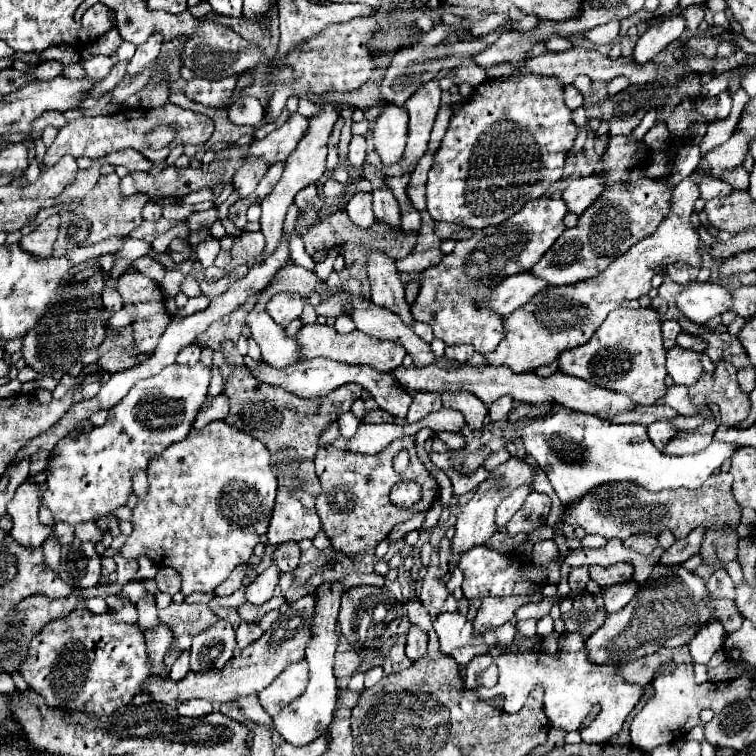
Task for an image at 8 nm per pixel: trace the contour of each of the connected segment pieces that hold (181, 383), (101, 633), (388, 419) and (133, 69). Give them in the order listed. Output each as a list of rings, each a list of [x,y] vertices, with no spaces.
[[[179,363],[165,367],[161,373],[137,381],[123,401],[111,409],[105,425],[93,427],[91,433],[81,433],[77,439],[61,439],[43,471],[47,485],[43,503],[51,509],[55,521],[77,525],[125,505],[133,491],[133,473],[147,469],[151,457],[187,437],[193,417],[207,395],[209,379],[211,367],[201,363],[195,367],[183,367]]]
[[[83,607],[71,611],[67,617],[47,623],[31,641],[29,653],[21,663],[19,671],[31,689],[41,693],[45,701],[53,707],[87,711],[91,715],[111,713],[121,705],[131,703],[131,699],[141,691],[143,681],[151,675],[147,669],[147,643],[137,625],[117,625],[107,613],[95,615]]]
[[[373,409],[373,411],[367,411],[367,415],[363,417],[363,423],[393,423],[393,415],[385,413],[383,409]]]
[[[153,33],[143,45],[139,45],[133,59],[127,65],[127,75],[137,75],[141,69],[145,69],[149,63],[153,63],[161,51],[161,45],[163,45],[161,33]]]

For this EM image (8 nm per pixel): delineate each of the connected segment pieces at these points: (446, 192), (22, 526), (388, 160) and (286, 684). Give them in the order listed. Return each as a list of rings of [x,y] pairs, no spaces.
[[[517,75],[487,79],[475,87],[467,105],[453,113],[435,163],[427,179],[427,211],[437,221],[449,221],[461,227],[483,229],[499,225],[529,201],[545,195],[545,191],[563,177],[563,163],[577,137],[577,125],[571,121],[571,109],[563,103],[563,89],[545,75]]]
[[[25,481],[17,489],[7,509],[7,513],[13,519],[11,537],[23,547],[37,549],[53,533],[53,527],[39,523],[37,511],[39,511],[39,489],[35,483]]]
[[[385,107],[375,121],[373,143],[383,165],[393,165],[401,159],[407,141],[407,113],[403,107]]]
[[[301,659],[283,669],[277,681],[273,681],[273,685],[269,685],[265,691],[259,693],[259,701],[263,709],[273,717],[281,711],[283,705],[301,695],[305,691],[305,685],[307,685],[307,661]]]

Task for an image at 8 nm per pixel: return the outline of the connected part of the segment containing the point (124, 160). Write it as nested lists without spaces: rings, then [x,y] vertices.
[[[125,149],[125,151],[117,151],[117,153],[111,153],[109,157],[101,159],[101,165],[103,163],[111,163],[111,165],[123,165],[127,167],[129,171],[149,171],[153,167],[153,163],[149,159],[145,159],[141,153],[133,151],[133,149]]]

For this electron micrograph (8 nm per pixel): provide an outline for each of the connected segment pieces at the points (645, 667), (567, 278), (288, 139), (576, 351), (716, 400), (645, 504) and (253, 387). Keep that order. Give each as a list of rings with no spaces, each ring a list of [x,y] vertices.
[[[685,645],[683,647],[675,647],[675,649],[661,647],[653,655],[645,655],[645,657],[639,657],[635,661],[629,661],[627,665],[621,665],[619,673],[621,673],[621,677],[625,677],[625,681],[647,685],[647,683],[653,681],[655,671],[659,669],[659,665],[663,665],[667,661],[673,661],[673,663],[693,663],[693,659],[689,655],[689,649]]]
[[[611,137],[609,149],[605,151],[601,169],[609,173],[603,179],[609,189],[601,195],[589,211],[579,217],[573,229],[565,229],[563,235],[553,243],[553,247],[535,263],[527,273],[547,281],[549,285],[571,285],[601,273],[617,255],[625,253],[631,245],[639,243],[643,237],[655,233],[665,213],[669,213],[671,187],[657,179],[649,179],[643,173],[645,157],[637,157],[637,143],[629,137]]]
[[[299,113],[289,115],[289,119],[279,129],[271,131],[263,139],[253,141],[253,145],[249,149],[249,157],[261,157],[267,163],[285,161],[289,157],[289,153],[301,141],[301,137],[307,133],[307,127],[309,127],[307,117],[303,117]]]
[[[621,307],[607,315],[603,325],[585,345],[573,347],[559,355],[559,371],[581,377],[597,387],[623,393],[637,405],[653,405],[667,391],[665,353],[667,351],[663,349],[661,339],[661,319],[657,311],[651,307]]]
[[[719,361],[715,363],[713,373],[703,371],[697,383],[689,385],[689,399],[693,401],[693,405],[717,405],[721,409],[723,423],[729,427],[745,421],[751,411],[749,395],[737,385],[735,373],[737,369],[731,363]]]
[[[717,473],[711,475],[699,489],[675,489],[661,493],[649,493],[639,485],[605,485],[605,489],[587,493],[581,501],[577,501],[577,507],[565,509],[563,521],[583,527],[589,535],[603,535],[607,539],[621,541],[633,533],[657,535],[661,529],[669,529],[677,539],[681,539],[699,525],[723,527],[729,523],[731,527],[737,527],[741,511],[733,501],[731,481],[733,477],[729,473]]]
[[[239,365],[233,369],[229,379],[225,381],[223,395],[229,399],[231,411],[225,417],[225,421],[239,431],[259,439],[265,443],[265,447],[271,453],[271,467],[273,475],[279,481],[277,489],[277,499],[273,507],[273,515],[269,521],[267,529],[267,545],[265,553],[261,557],[261,563],[251,567],[255,573],[261,573],[273,563],[273,551],[285,543],[285,541],[301,541],[301,539],[313,539],[319,529],[319,515],[315,513],[315,497],[321,493],[319,479],[315,475],[315,453],[317,453],[317,437],[323,431],[323,427],[329,421],[337,421],[341,413],[349,411],[351,407],[351,397],[362,398],[363,387],[357,383],[345,383],[331,391],[325,397],[315,397],[315,399],[303,399],[297,397],[289,391],[283,391],[275,385],[267,385],[253,377],[253,373],[245,367]]]

